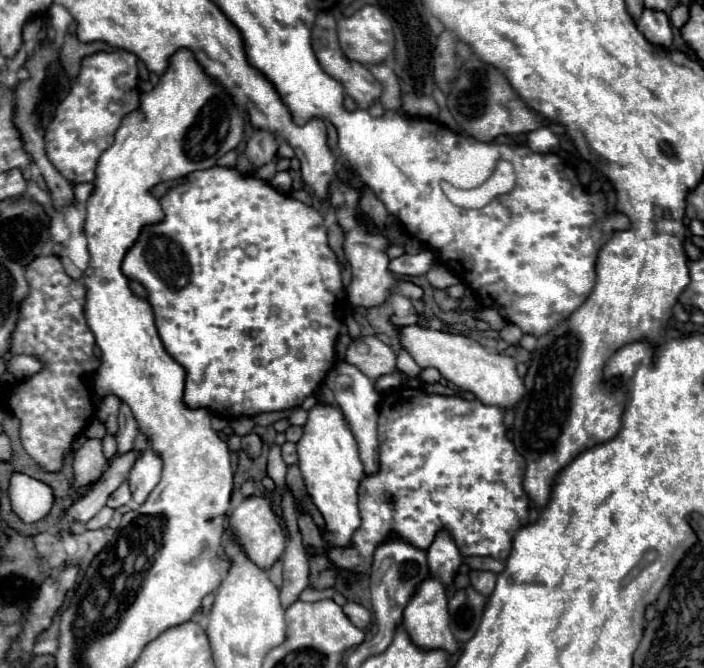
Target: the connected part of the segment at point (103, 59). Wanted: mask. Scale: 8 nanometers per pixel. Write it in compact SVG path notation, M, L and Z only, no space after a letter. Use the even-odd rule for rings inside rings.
M129 51L93 53L81 61L81 71L67 97L57 105L45 133L45 149L51 163L75 183L95 181L95 169L101 153L111 147L121 119L139 109L139 69L137 57Z

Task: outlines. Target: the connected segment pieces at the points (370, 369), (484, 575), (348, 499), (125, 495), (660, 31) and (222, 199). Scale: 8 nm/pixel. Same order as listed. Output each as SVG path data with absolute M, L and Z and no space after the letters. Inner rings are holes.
M361 337L355 339L347 353L345 361L355 365L359 371L369 375L369 379L377 379L381 375L395 371L395 353L389 345L379 341L377 337Z
M471 571L471 585L475 591L479 591L481 595L489 597L493 593L495 587L495 579L497 575L491 571Z
M317 403L309 411L309 419L303 425L303 435L297 443L297 455L307 493L327 523L323 539L333 547L347 547L351 543L351 535L361 525L357 509L357 487L365 477L365 471L359 459L357 441L339 407Z
M123 481L123 483L119 485L119 489L117 489L117 491L113 491L113 495L109 497L107 505L109 505L109 507L113 507L113 509L117 509L117 507L121 507L121 505L127 505L129 501L131 501L129 483L127 483L127 481Z
M645 9L643 15L637 21L639 31L657 45L671 45L671 21L665 11L655 11L655 9Z
M213 167L207 171L195 171L187 175L187 183L171 189L163 199L161 207L165 213L165 219L157 225L147 225L135 245L127 251L123 259L123 273L143 283L155 311L155 325L159 331L159 337L167 349L167 353L185 369L185 403L189 407L205 407L215 415L227 415L227 417L239 417L239 415L259 415L267 411L283 411L297 407L317 391L321 381L325 379L327 371L335 365L335 341L341 327L341 297L343 297L343 285L341 285L341 271L335 253L327 245L327 229L323 225L323 217L313 209L303 205L301 201L293 197L285 197L283 193L275 191L271 185L253 179L243 177L235 169L227 167Z

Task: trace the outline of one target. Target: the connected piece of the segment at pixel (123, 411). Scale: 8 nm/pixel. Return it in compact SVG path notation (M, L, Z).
M123 403L121 409L119 409L119 429L113 435L115 441L117 441L117 453L119 455L125 455L125 453L129 453L133 449L133 441L135 441L137 433L139 433L137 421L135 421L129 405Z

